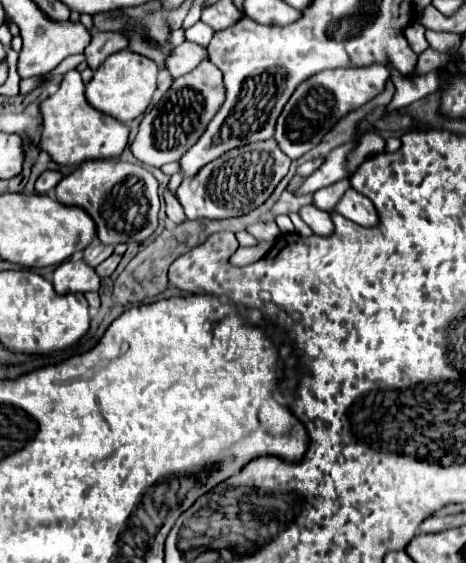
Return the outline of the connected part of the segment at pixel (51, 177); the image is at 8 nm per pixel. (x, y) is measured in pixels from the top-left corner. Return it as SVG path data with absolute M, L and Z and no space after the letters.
M45 171L45 173L35 181L35 193L45 195L45 193L49 193L59 181L61 181L61 173L57 173L57 171Z

